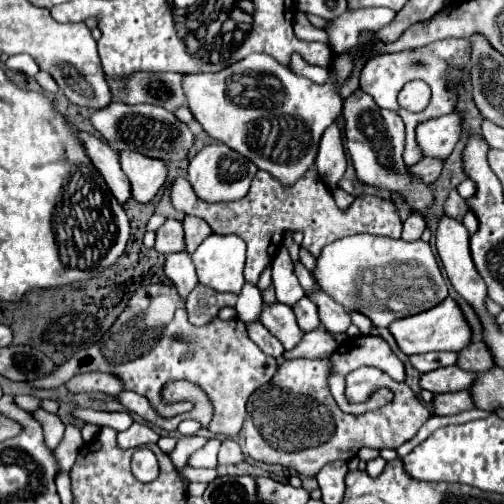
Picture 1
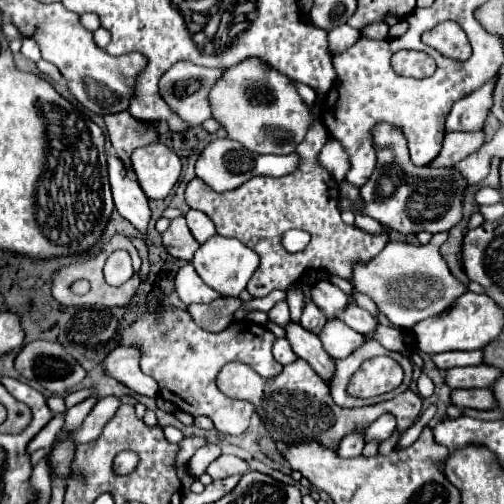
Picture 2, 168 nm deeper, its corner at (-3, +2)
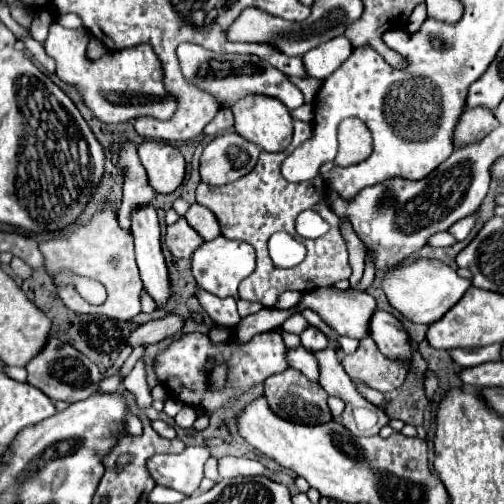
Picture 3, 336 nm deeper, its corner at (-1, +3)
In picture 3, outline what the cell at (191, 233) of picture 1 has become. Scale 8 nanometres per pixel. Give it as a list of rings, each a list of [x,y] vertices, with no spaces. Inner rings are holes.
[[[193,204],[187,214],[185,214],[185,220],[189,222],[189,226],[203,238],[203,240],[213,240],[217,238],[221,232],[219,232],[219,222],[215,218],[215,214],[211,210],[207,210],[205,206],[199,206],[199,204]]]

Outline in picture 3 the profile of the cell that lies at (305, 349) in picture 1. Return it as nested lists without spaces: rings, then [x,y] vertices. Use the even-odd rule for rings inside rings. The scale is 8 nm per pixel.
[[[339,336],[339,338],[337,338],[337,346],[339,346],[339,350],[341,350],[343,354],[355,352],[357,344],[359,344],[357,338],[349,338],[349,336]]]

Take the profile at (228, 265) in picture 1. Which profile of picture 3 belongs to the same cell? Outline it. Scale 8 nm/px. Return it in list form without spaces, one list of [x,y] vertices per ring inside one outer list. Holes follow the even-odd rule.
[[[219,236],[211,242],[203,242],[195,254],[193,254],[193,276],[201,288],[205,288],[211,294],[217,294],[221,298],[235,296],[237,286],[255,270],[255,248],[241,242],[241,240],[229,240],[225,236]]]

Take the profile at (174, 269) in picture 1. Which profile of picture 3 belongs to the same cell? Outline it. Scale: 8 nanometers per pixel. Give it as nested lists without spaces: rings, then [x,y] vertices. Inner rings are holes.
[[[197,288],[197,302],[201,304],[201,308],[209,314],[209,318],[221,326],[229,326],[235,328],[239,324],[239,314],[237,314],[237,306],[235,306],[235,298],[219,298],[215,294],[209,294],[203,288]]]

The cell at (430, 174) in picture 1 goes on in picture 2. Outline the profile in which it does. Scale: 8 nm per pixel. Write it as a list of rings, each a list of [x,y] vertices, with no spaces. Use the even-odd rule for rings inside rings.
[[[447,133],[443,141],[443,151],[431,167],[453,167],[463,157],[469,157],[485,143],[485,133]]]

